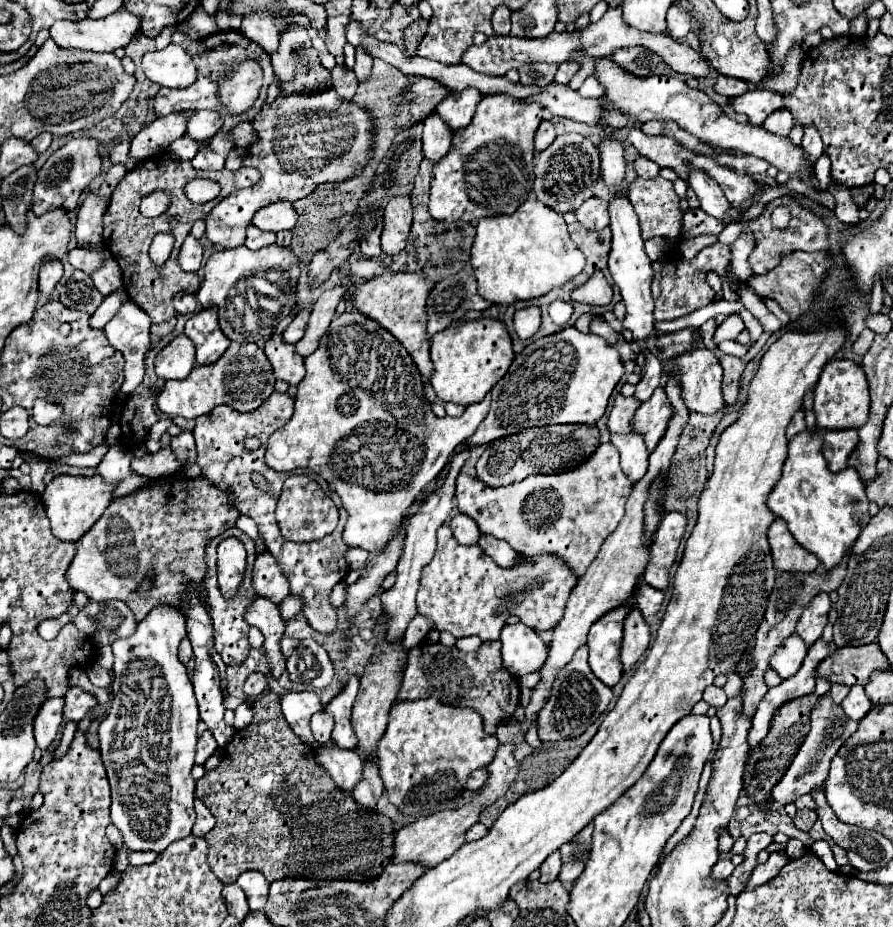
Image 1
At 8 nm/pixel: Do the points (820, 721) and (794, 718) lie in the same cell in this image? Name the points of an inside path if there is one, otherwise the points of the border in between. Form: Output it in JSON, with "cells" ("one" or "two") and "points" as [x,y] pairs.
{"cells":"two","points":[[787,772],[799,748],[803,745],[804,739],[810,732],[811,710],[813,706],[817,705],[820,697]]}

